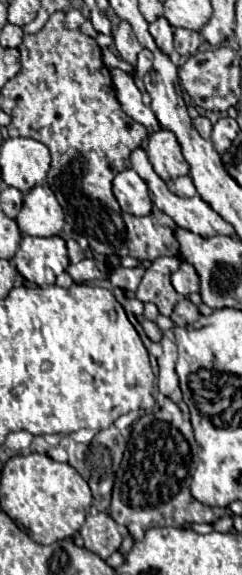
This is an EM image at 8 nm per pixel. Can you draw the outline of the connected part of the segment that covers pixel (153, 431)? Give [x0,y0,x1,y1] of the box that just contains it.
[109,398,211,540]

